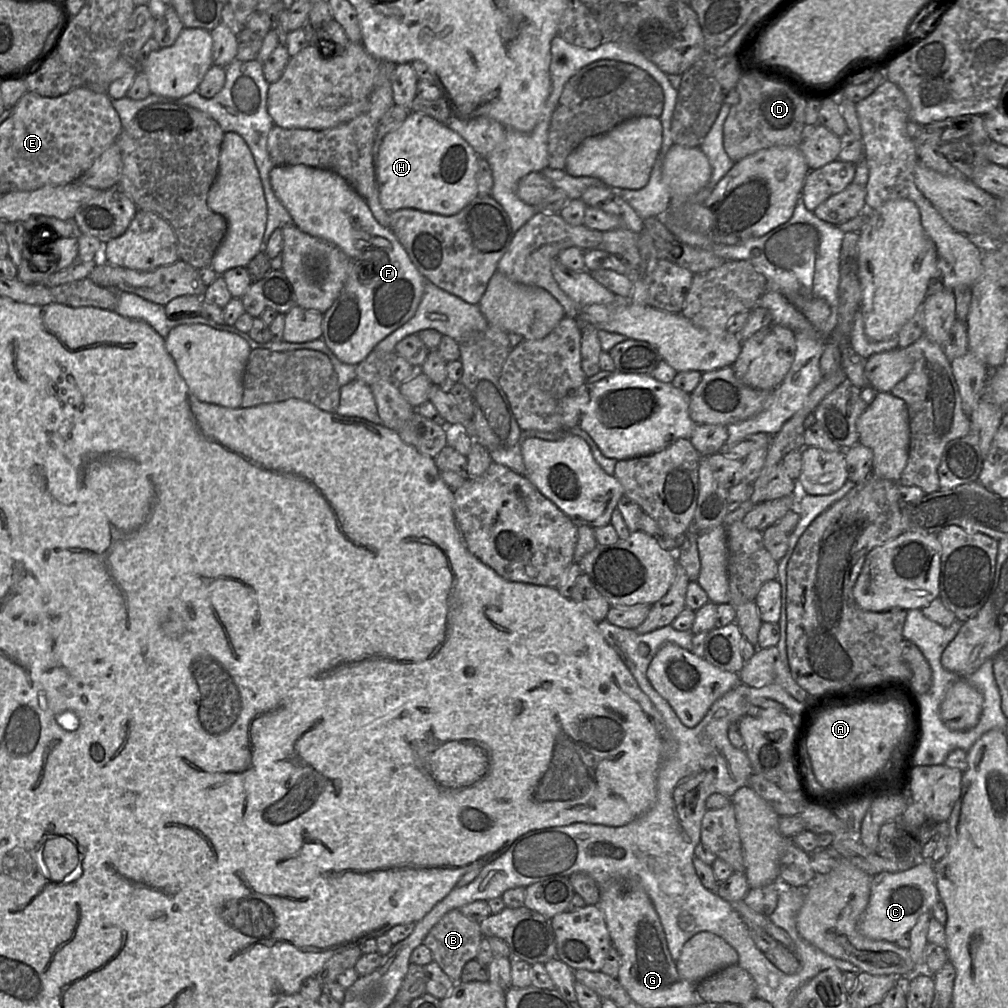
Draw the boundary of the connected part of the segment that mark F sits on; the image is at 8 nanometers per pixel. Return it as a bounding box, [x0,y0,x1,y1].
[270,165,426,365]

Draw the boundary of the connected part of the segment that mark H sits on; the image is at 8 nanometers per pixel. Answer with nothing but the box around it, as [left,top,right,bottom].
[375,111,479,216]

